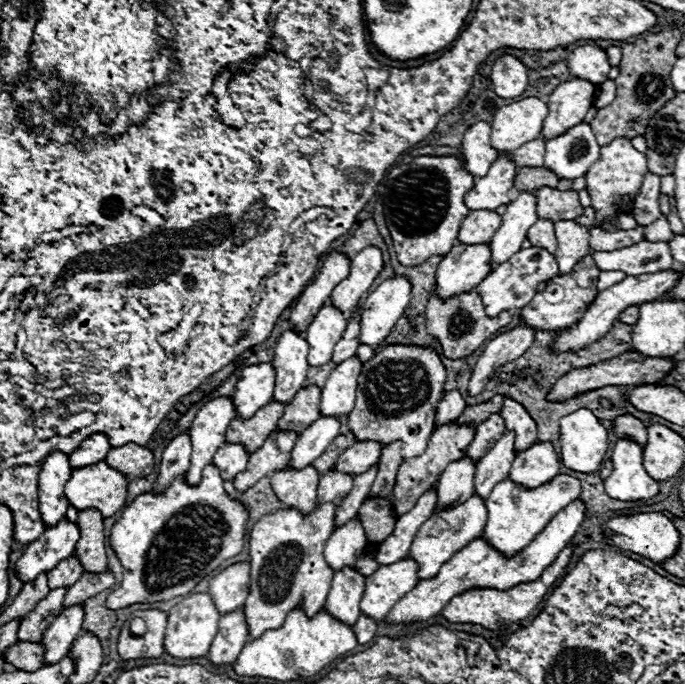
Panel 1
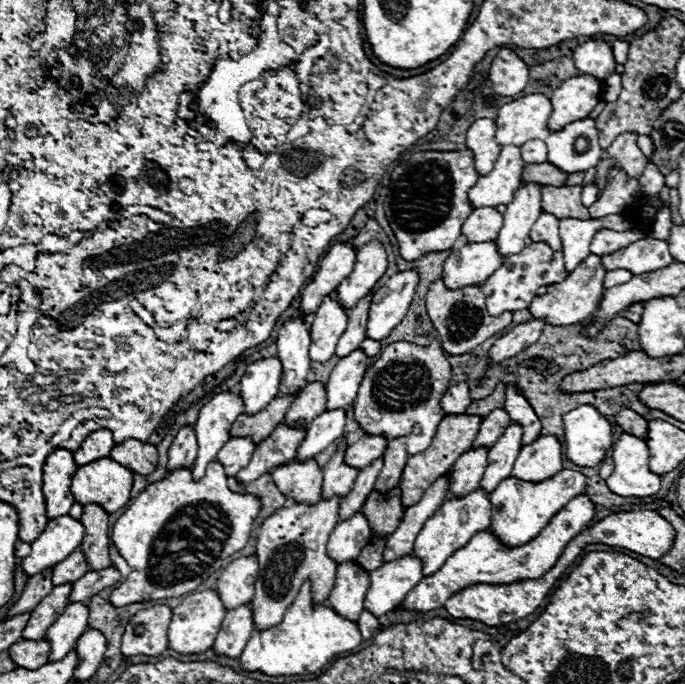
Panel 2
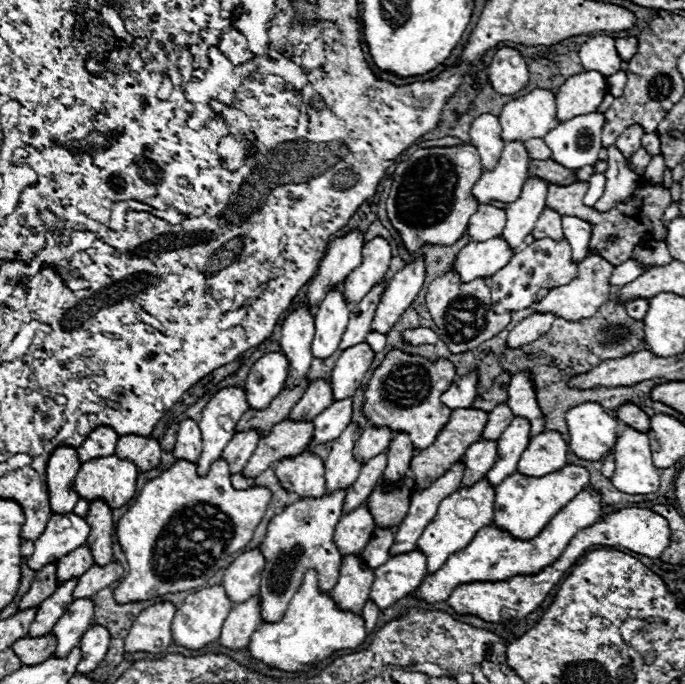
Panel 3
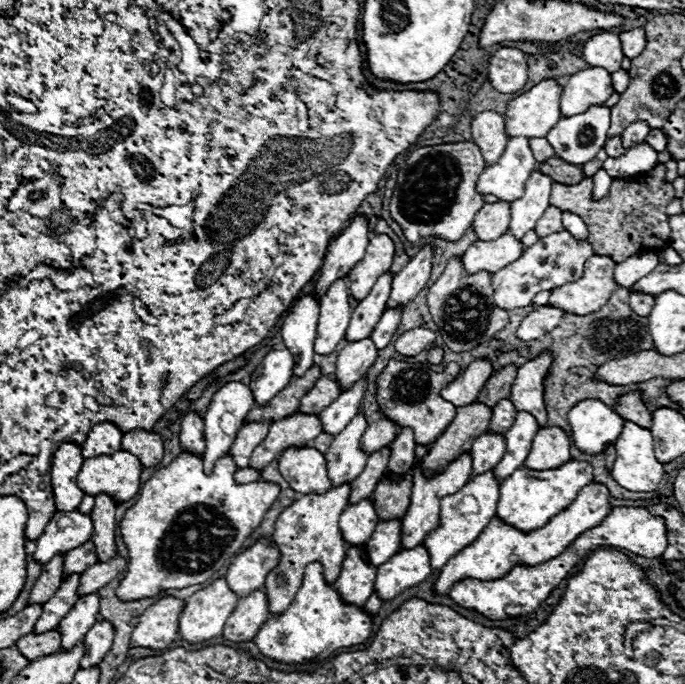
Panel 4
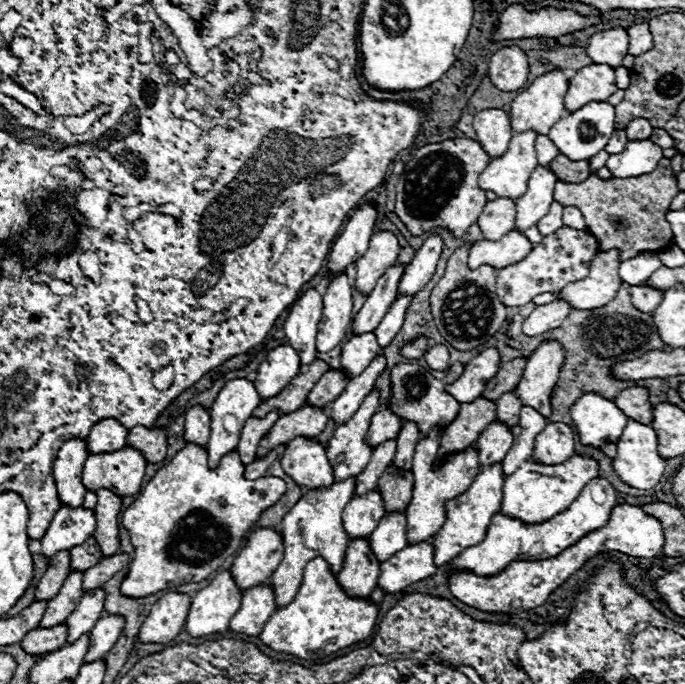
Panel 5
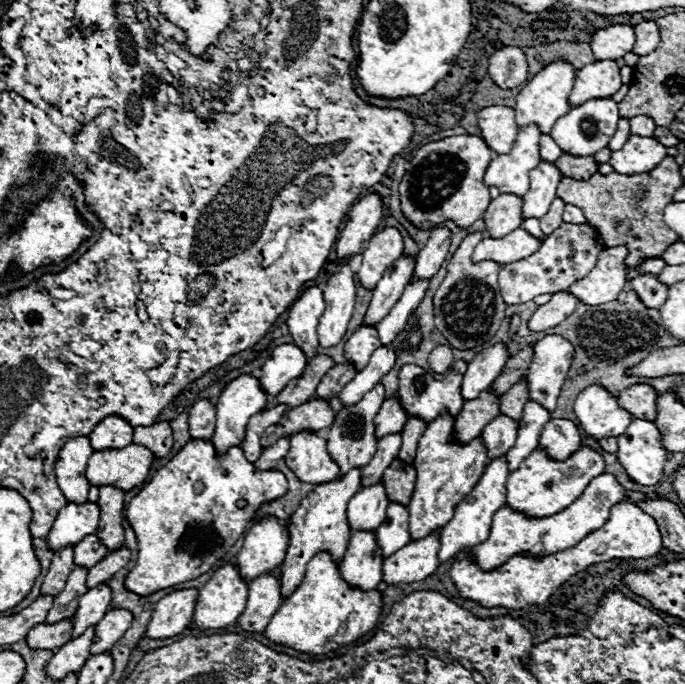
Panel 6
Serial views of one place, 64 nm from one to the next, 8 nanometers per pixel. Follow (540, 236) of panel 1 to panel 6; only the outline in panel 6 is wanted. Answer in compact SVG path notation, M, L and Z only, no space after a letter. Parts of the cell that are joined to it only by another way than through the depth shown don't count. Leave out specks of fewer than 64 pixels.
M554 198L554 204L552 204L552 208L550 208L550 212L546 214L546 216L542 216L540 218L540 228L542 228L542 232L548 236L548 234L552 234L556 228L560 228L560 224L564 222L562 220L562 212L564 212L564 202L562 200L558 200L558 198Z

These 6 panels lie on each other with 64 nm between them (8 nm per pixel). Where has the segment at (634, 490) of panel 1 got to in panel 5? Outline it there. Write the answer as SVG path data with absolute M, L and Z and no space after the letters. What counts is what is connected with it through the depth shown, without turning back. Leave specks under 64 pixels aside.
M628 420L622 436L616 440L618 454L614 468L618 476L634 488L654 488L662 474L666 460L658 454L658 436L650 424Z

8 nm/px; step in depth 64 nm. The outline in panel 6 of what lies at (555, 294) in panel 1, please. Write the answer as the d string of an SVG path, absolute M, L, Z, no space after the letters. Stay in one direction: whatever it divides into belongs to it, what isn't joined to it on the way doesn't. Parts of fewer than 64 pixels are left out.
M626 246L606 248L606 252L598 256L598 264L588 272L588 276L578 280L578 284L574 284L574 288L570 288L568 292L576 294L580 302L592 306L606 304L618 298L624 284L628 282L624 262L626 256L628 256Z

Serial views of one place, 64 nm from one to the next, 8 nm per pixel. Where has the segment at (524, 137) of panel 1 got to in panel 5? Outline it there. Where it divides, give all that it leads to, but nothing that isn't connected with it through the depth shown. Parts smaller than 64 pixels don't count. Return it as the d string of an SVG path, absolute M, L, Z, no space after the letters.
M552 70L546 72L542 76L538 76L524 92L520 92L514 102L510 104L510 120L512 120L512 128L516 132L524 132L524 130L536 130L538 134L548 134L550 128L562 118L566 116L566 108L564 108L564 96L568 92L568 76L564 76L564 70Z

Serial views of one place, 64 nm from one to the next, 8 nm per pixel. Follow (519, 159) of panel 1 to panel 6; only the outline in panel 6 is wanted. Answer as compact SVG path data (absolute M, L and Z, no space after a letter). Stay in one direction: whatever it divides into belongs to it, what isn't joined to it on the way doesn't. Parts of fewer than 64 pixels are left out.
M542 134L540 136L540 158L554 162L560 154L562 154L562 150L554 144L554 140L548 134Z

